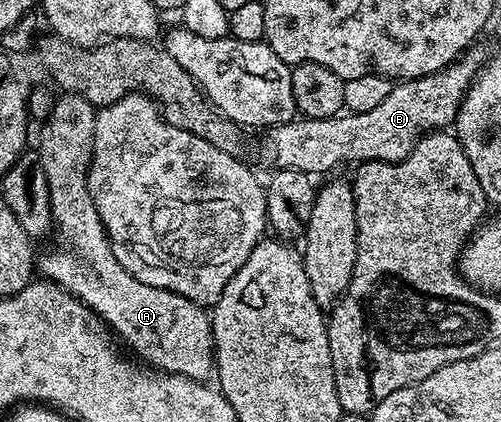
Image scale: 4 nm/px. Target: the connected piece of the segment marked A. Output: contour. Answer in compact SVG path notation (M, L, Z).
M61 92L59 96L53 100L52 111L43 122L38 156L42 171L46 171L46 187L50 187L54 229L57 234L60 232L60 241L69 250L56 249L41 261L39 258L39 272L41 269L47 280L67 289L87 305L122 345L124 340L123 348L133 349L128 351L141 362L161 373L176 373L191 381L207 382L214 373L209 310L174 291L150 287L134 279L118 263L88 186L97 106L76 93Z

